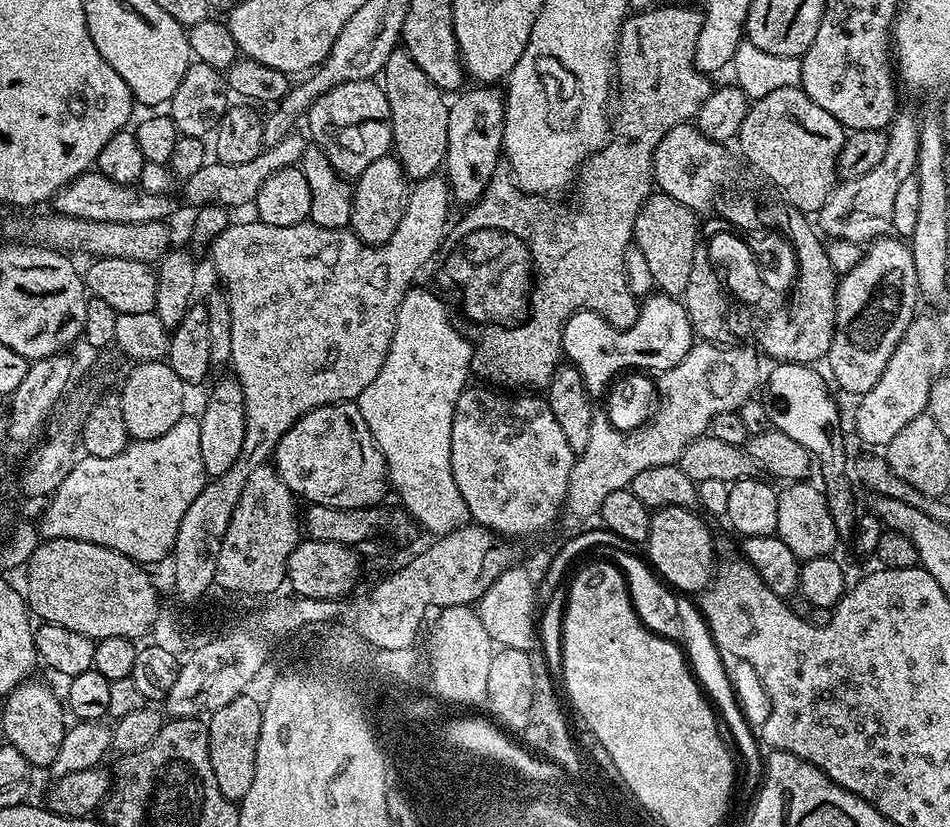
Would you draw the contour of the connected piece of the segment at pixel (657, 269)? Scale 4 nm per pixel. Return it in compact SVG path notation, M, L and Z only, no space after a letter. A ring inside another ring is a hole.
M653 194L638 210L638 216L632 227L634 244L643 253L655 287L661 293L677 298L683 297L686 282L690 282L690 270L694 266L694 254L698 251L696 239L700 232L696 229L697 213L682 206L674 198L663 194Z

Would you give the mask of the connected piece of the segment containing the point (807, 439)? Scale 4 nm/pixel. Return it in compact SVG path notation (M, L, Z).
M776 366L772 372L772 404L770 403L771 427L782 434L786 434L789 438L797 440L798 444L805 447L805 450L812 458L821 460L825 464L824 468L824 484L823 491L828 497L828 505L830 506L830 518L834 518L834 526L837 533L851 533L856 526L856 518L858 509L856 509L856 496L852 493L852 484L854 480L851 475L849 477L844 473L844 444L840 441L840 436L836 433L836 427L840 424L840 412L836 409L836 400L834 397L828 397L829 381L820 381L820 376L812 366Z

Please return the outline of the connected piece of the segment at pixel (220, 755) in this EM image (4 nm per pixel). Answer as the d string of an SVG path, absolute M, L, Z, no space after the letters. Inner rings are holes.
M245 694L234 698L234 702L226 702L226 706L215 709L209 715L212 717L207 717L210 766L214 770L214 778L218 778L218 790L222 790L227 800L243 800L246 790L250 790L250 782L254 782L254 762L263 713L261 701L256 701L252 694Z

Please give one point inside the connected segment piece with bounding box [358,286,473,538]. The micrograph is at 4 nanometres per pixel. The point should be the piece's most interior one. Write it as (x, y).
(409, 408)

